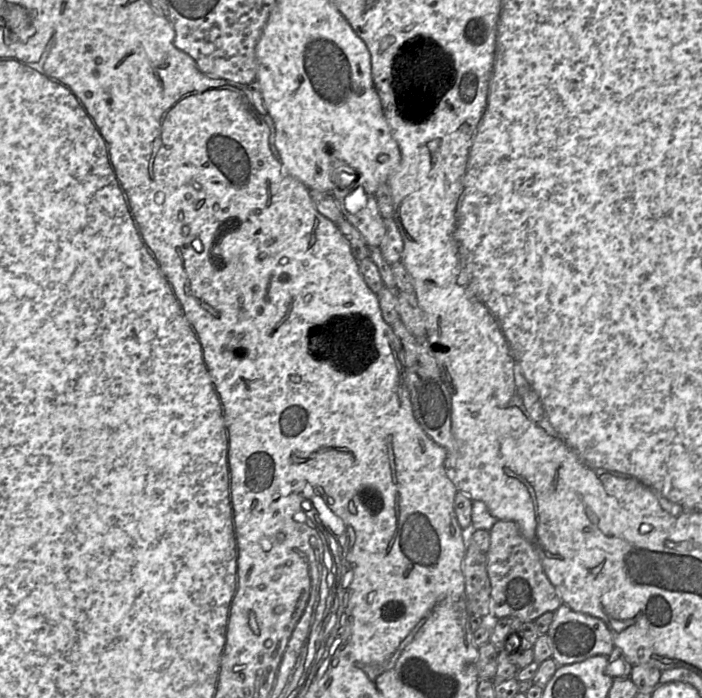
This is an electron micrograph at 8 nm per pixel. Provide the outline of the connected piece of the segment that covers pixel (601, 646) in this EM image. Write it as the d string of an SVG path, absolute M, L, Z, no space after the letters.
M565 603L554 612L547 635L550 639L552 659L559 666L581 662L596 655L607 657L615 647L612 633L601 619L575 611Z

